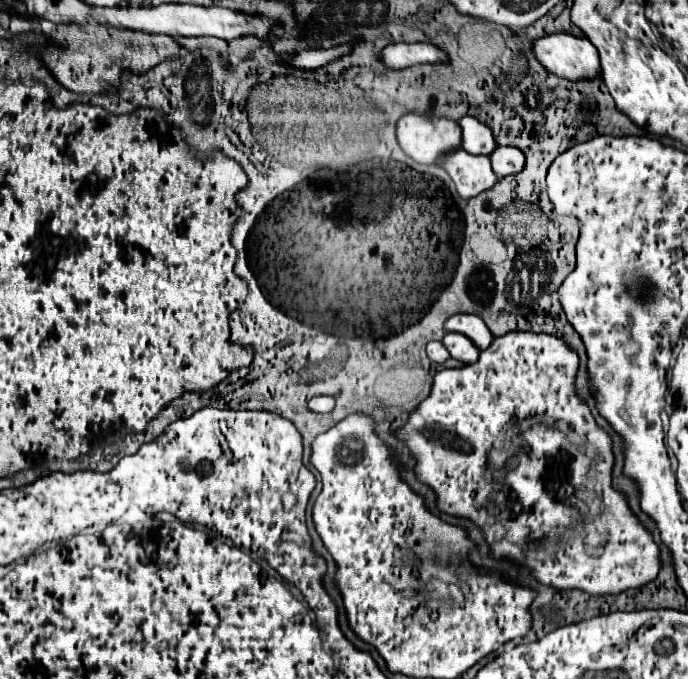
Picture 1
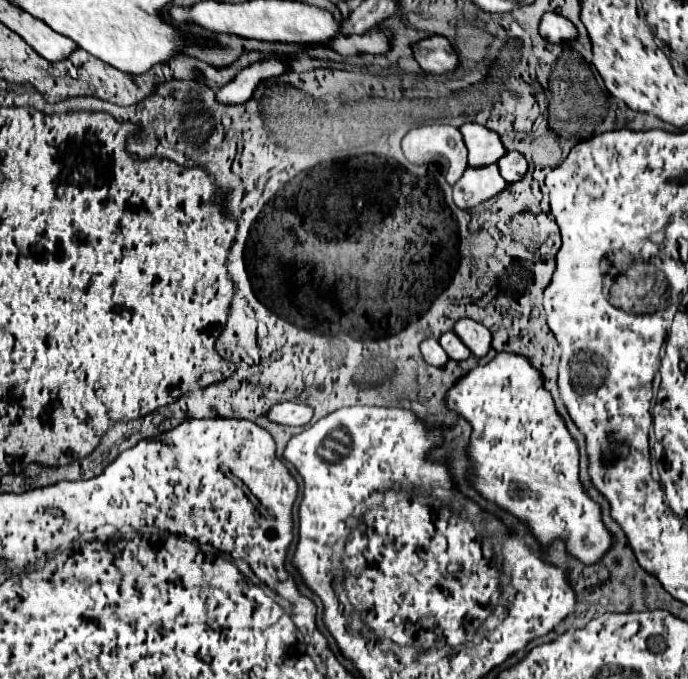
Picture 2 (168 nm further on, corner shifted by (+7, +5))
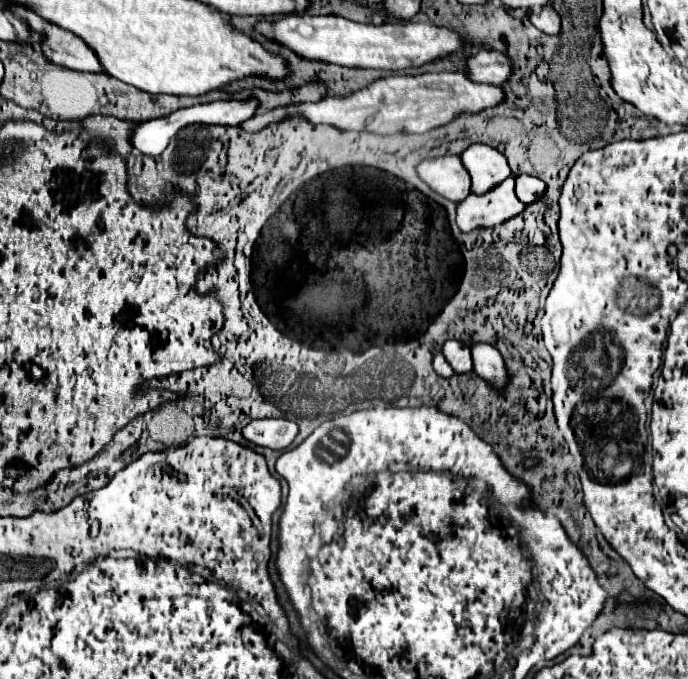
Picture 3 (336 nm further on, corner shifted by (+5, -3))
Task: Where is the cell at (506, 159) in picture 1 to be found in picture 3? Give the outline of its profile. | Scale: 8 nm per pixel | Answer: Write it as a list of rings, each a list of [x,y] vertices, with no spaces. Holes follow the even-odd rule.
[[[517,176],[517,198],[523,202],[523,204],[533,204],[537,202],[543,194],[545,194],[545,182],[535,178],[535,176]]]

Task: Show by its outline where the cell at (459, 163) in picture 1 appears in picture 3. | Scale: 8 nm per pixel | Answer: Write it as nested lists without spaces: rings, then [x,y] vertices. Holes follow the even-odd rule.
[[[509,176],[505,182],[483,196],[469,194],[457,206],[457,226],[461,232],[493,228],[515,218],[525,208],[527,206],[515,196],[515,178]]]

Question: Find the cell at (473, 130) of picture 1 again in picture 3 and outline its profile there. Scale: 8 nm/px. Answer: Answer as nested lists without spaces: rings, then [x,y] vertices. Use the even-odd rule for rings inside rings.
[[[473,144],[461,154],[463,166],[467,168],[473,186],[473,194],[485,194],[497,184],[501,184],[507,176],[511,176],[511,170],[507,166],[507,158],[485,144]]]

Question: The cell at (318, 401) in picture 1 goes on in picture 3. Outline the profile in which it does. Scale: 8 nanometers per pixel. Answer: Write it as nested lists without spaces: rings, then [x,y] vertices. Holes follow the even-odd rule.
[[[263,418],[253,420],[243,428],[243,438],[255,446],[271,448],[271,450],[285,450],[297,436],[299,428],[291,420],[283,418]]]

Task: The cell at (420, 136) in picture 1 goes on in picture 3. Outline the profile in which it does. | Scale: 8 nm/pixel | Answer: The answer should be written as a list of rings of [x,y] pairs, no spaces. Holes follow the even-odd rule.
[[[443,156],[423,160],[417,166],[421,180],[425,180],[437,194],[459,204],[471,192],[471,178],[461,164],[459,156]]]

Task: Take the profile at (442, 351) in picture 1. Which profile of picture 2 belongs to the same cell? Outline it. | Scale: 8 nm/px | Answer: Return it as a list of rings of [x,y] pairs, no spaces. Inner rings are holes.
[[[427,338],[421,342],[421,354],[423,354],[425,362],[431,366],[443,366],[449,360],[449,356],[445,354],[445,350],[441,348],[441,344],[435,338]]]

